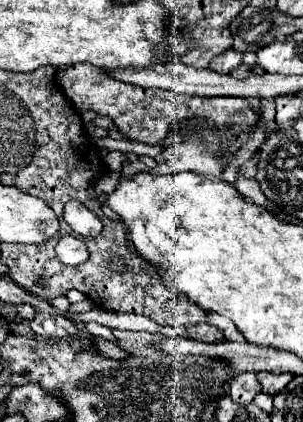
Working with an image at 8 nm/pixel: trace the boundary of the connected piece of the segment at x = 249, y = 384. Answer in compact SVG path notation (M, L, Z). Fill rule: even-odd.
M233 374L226 379L229 393L233 402L240 402L241 406L247 406L253 402L254 396L260 392L260 384L256 380L256 374Z

